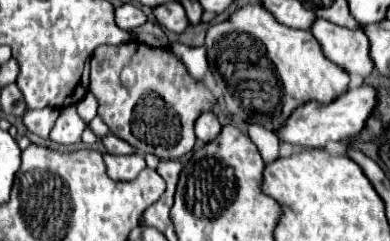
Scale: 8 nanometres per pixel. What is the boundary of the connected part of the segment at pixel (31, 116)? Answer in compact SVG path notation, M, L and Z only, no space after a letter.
M44 107L44 109L36 109L36 111L26 111L24 113L24 125L28 127L28 131L40 135L40 137L48 137L54 121L58 117L58 109L56 107Z

